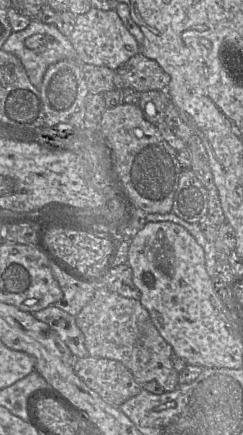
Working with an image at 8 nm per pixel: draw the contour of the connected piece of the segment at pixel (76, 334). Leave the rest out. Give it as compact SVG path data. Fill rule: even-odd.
M55 305L36 311L33 315L39 321L49 325L75 357L84 358L89 356L84 344L84 336L76 324L75 317Z

